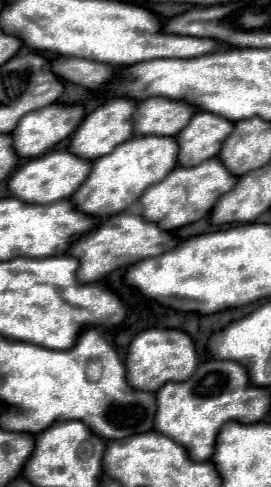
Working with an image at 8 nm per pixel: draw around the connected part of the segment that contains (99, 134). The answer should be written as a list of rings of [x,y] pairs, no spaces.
[[[122,97],[108,99],[106,103],[102,103],[100,107],[96,107],[92,113],[88,113],[84,117],[84,121],[78,125],[78,129],[70,137],[68,151],[80,159],[86,159],[86,161],[94,161],[96,157],[104,157],[104,153],[110,153],[116,145],[128,141],[134,135],[132,133],[134,109],[136,109],[136,101],[128,101]]]

